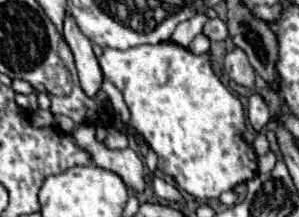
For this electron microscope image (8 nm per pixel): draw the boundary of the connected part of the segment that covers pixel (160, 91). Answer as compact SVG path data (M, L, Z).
M158 43L158 45L138 45L126 51L104 47L98 61L104 77L112 85L116 85L116 89L124 97L124 103L130 109L128 127L144 135L150 149L158 155L158 169L170 175L180 189L184 189L196 199L214 199L256 175L256 153L242 139L244 131L242 103L214 75L206 53L194 55L188 49L182 49L174 43Z

